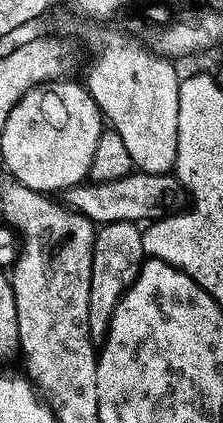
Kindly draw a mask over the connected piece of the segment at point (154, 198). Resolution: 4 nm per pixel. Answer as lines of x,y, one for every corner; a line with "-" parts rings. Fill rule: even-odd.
132,173
130,176
116,182
105,184
91,184
80,188
70,189
70,205
82,215
88,217
95,224
129,224
142,223
141,220
153,220
155,222
164,219
177,204
183,208
190,195
180,180
174,175
157,176
145,173

